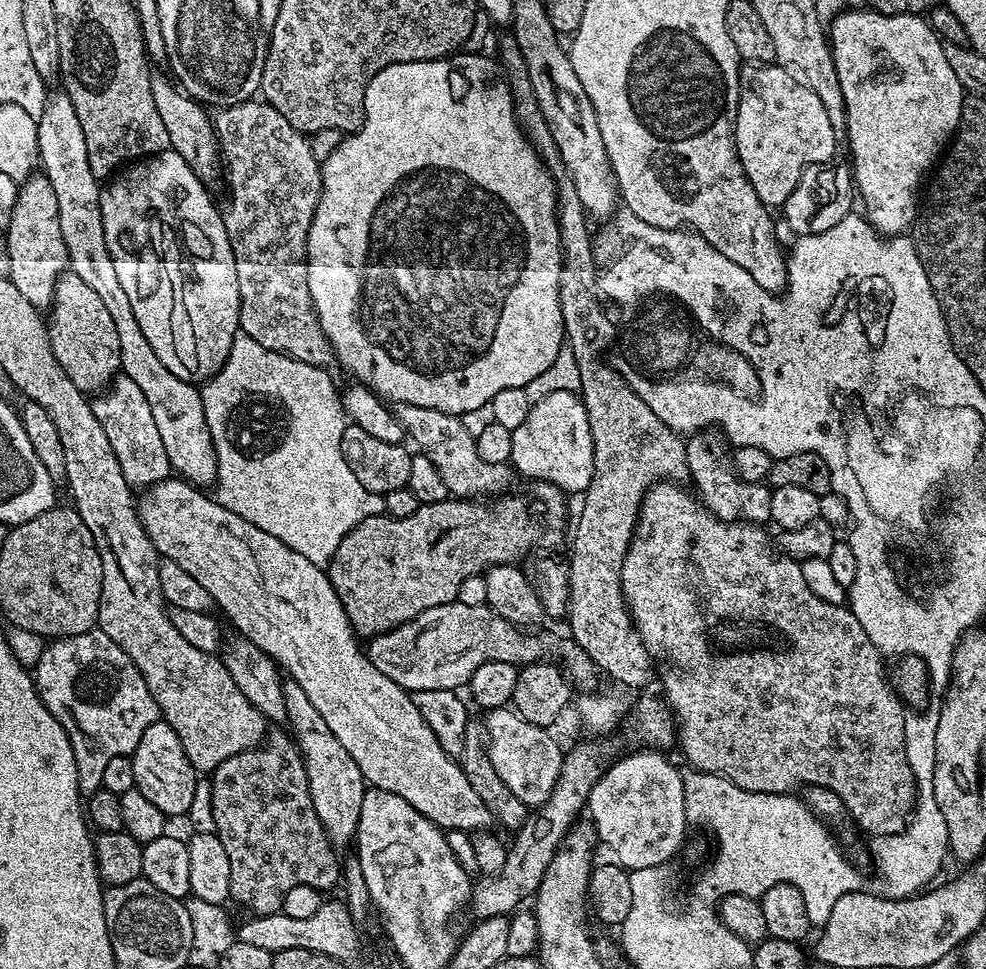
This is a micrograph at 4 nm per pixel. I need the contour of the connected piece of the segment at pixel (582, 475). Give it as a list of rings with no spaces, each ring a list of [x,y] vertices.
[[[555,392],[554,394],[546,394],[546,398],[535,401],[535,403],[531,405],[522,426],[518,426],[517,429],[512,430],[512,441],[514,442],[514,450],[512,451],[512,459],[510,461],[511,467],[515,469],[519,475],[521,472],[522,475],[529,476],[529,481],[553,484],[555,488],[560,489],[560,491],[565,494],[571,494],[571,492],[582,494],[590,486],[590,478],[594,478],[594,442],[592,441],[592,435],[590,434],[590,418],[586,418],[586,406],[580,401],[577,393]]]

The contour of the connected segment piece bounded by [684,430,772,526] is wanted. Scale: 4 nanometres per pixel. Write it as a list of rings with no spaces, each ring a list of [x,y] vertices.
[[[701,430],[691,433],[687,437],[684,449],[686,450],[686,462],[688,463],[691,483],[696,483],[695,495],[709,512],[713,512],[719,520],[729,522],[764,526],[771,521],[770,498],[772,497],[772,488],[767,483],[746,482],[732,471],[726,463],[730,445],[719,431]]]

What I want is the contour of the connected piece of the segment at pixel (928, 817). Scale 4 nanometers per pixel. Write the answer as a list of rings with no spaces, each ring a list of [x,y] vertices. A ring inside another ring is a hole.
[[[908,714],[905,715],[904,721],[906,722],[906,758],[916,780],[915,805],[911,809],[910,819],[905,824],[903,832],[877,836],[871,841],[872,856],[876,859],[876,872],[884,883],[883,895],[892,900],[906,899],[924,892],[933,883],[931,880],[939,874],[940,867],[944,864],[944,856],[946,860],[949,855],[946,822],[934,798],[936,716]]]

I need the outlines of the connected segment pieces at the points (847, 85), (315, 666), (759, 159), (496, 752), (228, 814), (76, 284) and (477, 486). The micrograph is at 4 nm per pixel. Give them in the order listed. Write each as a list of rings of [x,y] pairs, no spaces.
[[[847,10],[830,24],[834,70],[838,74],[838,86],[842,88],[846,110],[844,132],[852,151],[850,167],[854,188],[859,203],[860,200],[864,203],[862,212],[868,223],[885,237],[899,236],[913,227],[926,177],[933,171],[938,157],[945,151],[946,142],[953,139],[960,125],[966,93],[950,62],[946,62],[944,45],[923,15],[887,16],[871,10]]]
[[[169,478],[153,484],[141,495],[144,496],[141,500],[139,497],[140,521],[158,555],[170,562],[178,562],[178,566],[182,566],[182,570],[186,570],[186,574],[210,594],[213,605],[224,611],[223,619],[228,619],[243,639],[264,651],[289,679],[302,688],[311,705],[330,726],[331,733],[357,762],[371,787],[406,798],[414,810],[445,830],[475,834],[491,829],[494,821],[486,802],[478,798],[459,763],[442,750],[442,742],[434,738],[434,730],[430,730],[426,718],[418,714],[418,706],[414,706],[411,695],[398,686],[398,682],[390,682],[382,670],[369,662],[327,571],[303,554],[290,550],[277,533],[275,536],[260,524],[246,522],[246,518],[226,510],[226,506],[204,492],[207,491],[183,478]]]
[[[752,64],[740,70],[740,101],[736,111],[736,153],[746,170],[746,178],[750,178],[750,186],[769,206],[783,206],[786,198],[798,186],[798,164],[790,164],[784,154],[782,140],[818,140],[818,158],[833,159],[837,154],[836,140],[838,134],[834,126],[830,126],[830,118],[826,114],[826,106],[822,106],[818,94],[814,94],[802,82],[798,82],[779,64]]]
[[[515,710],[489,711],[483,717],[483,722],[488,757],[494,770],[498,770],[498,778],[502,778],[502,782],[506,782],[506,786],[510,786],[510,794],[514,794],[514,798],[518,798],[518,802],[522,802],[529,810],[541,808],[550,798],[550,794],[558,782],[564,761],[564,752],[562,747],[560,748],[559,742],[551,736],[553,733],[549,729],[539,728],[526,722]]]
[[[272,726],[267,729],[266,735],[256,747],[250,750],[242,750],[242,754],[234,754],[226,758],[211,773],[212,780],[212,824],[216,837],[226,846],[226,855],[230,858],[230,897],[237,900],[244,908],[249,908],[249,913],[257,916],[269,916],[271,912],[279,912],[282,906],[282,898],[286,890],[294,890],[294,886],[314,886],[321,890],[327,890],[341,883],[342,868],[339,861],[336,862],[337,851],[331,841],[328,840],[327,832],[315,813],[314,804],[311,801],[310,790],[307,784],[307,770],[304,768],[303,758],[293,737],[283,727]]]
[[[70,270],[58,278],[54,298],[50,305],[50,313],[46,323],[50,346],[54,350],[54,358],[58,358],[58,366],[66,370],[66,378],[78,386],[78,390],[85,394],[99,394],[116,379],[121,371],[120,351],[118,350],[118,330],[106,306]]]
[[[409,404],[395,405],[394,411],[398,422],[402,422],[405,433],[417,444],[419,451],[434,466],[438,466],[438,474],[442,474],[442,479],[446,482],[449,493],[456,498],[496,498],[509,491],[508,483],[511,482],[514,472],[508,464],[495,464],[485,462],[478,454],[476,437],[467,432],[461,417],[451,416],[442,410],[430,410],[426,406],[410,406]]]

